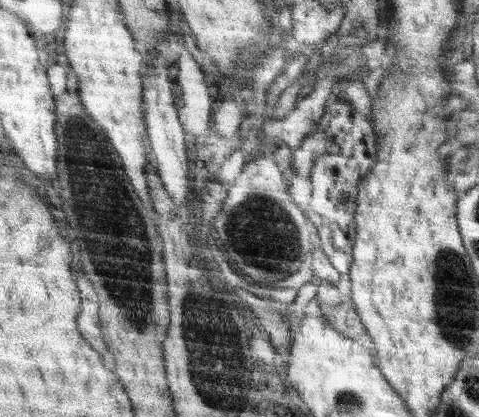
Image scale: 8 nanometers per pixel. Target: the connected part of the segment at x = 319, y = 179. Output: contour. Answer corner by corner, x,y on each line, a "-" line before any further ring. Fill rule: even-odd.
333,96
329,99
326,112
330,114
330,122
326,128
326,136
330,142
338,144
341,152
338,154
326,153
314,159
314,168
310,173
312,184
311,199
306,208
307,218
316,226
322,250
330,258
332,266
340,274
349,274
353,261
353,248
356,238
356,195
360,181
370,174
376,159
376,141
370,121
354,109
346,97

